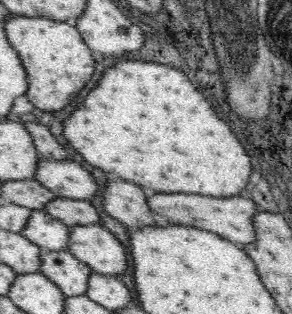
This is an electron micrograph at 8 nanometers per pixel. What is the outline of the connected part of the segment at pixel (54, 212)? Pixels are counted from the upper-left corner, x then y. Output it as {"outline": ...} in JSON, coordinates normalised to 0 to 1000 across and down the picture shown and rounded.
{"outline":[[[188,627],[175,643],[154,646],[140,672],[226,720],[332,713],[339,704],[332,666],[301,637]]]}

